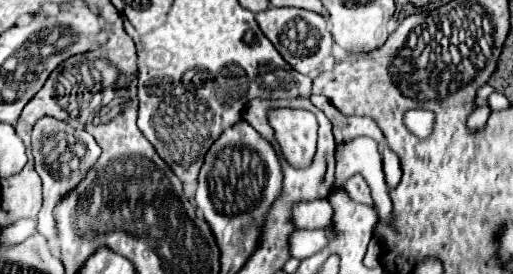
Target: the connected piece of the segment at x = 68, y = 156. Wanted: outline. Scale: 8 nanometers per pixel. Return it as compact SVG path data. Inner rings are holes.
M43 116L35 122L33 132L31 132L31 148L33 148L33 156L35 156L35 170L43 180L43 206L41 206L41 214L39 214L39 228L41 228L41 234L47 240L51 240L51 238L55 238L55 228L53 228L55 226L53 224L55 202L59 200L59 196L63 196L67 190L71 190L79 184L79 180L93 166L93 162L97 160L101 150L89 132L67 126L61 120L55 120L51 116Z

